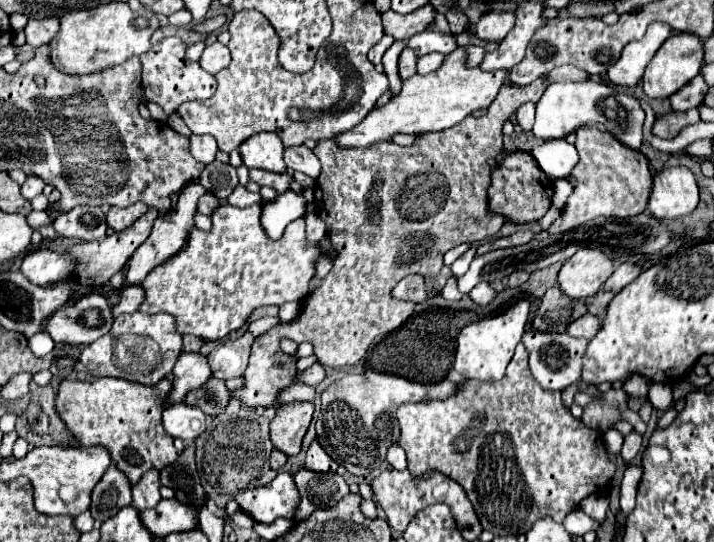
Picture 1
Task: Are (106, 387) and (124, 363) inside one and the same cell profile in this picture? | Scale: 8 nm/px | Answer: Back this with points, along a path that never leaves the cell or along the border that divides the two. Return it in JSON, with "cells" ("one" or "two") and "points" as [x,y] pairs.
{"cells":"two","points":[[89,376],[122,378],[123,380],[130,380],[131,382],[138,382],[146,385],[155,385],[162,379],[166,379]]}

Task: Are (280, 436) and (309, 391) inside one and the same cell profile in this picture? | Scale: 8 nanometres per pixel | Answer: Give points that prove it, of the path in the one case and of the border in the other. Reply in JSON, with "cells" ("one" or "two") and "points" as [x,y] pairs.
{"cells":"two","points":[[278,405],[288,404],[296,401],[312,402]]}

